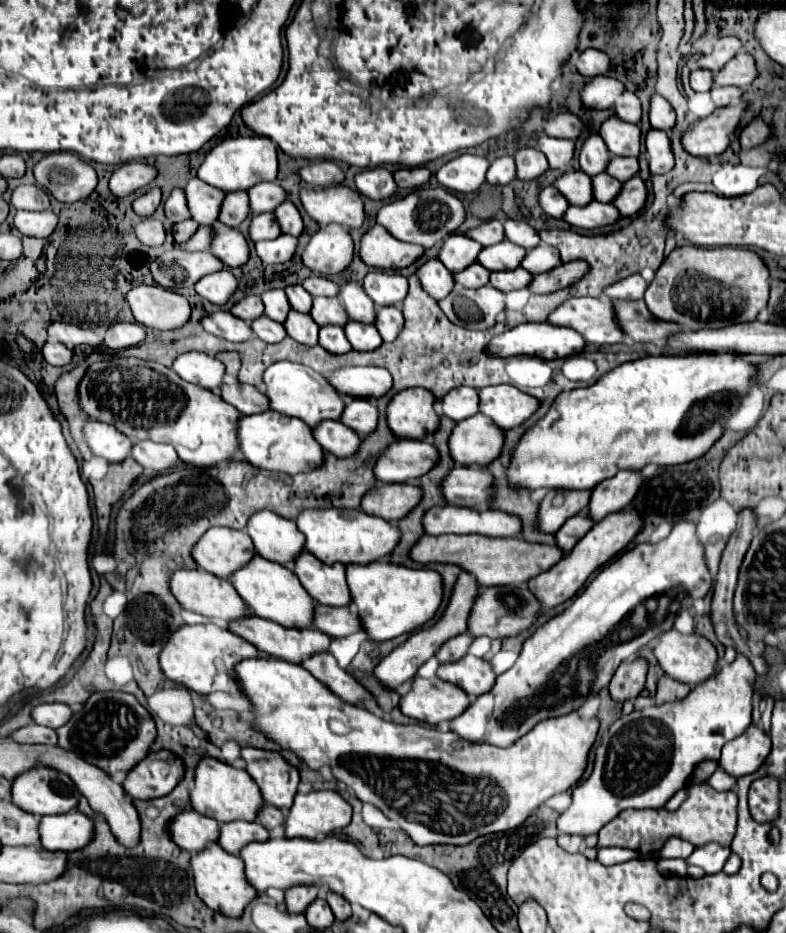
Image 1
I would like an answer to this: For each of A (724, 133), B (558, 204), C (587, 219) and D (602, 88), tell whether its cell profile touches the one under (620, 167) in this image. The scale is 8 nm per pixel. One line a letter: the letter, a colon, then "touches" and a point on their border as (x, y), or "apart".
A: apart
B: apart
C: apart
D: apart

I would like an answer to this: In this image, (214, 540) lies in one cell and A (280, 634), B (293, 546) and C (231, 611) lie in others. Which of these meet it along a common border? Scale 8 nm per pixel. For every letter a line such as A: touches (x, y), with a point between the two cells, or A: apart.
A: apart
B: touches (251, 540)
C: touches (213, 573)

